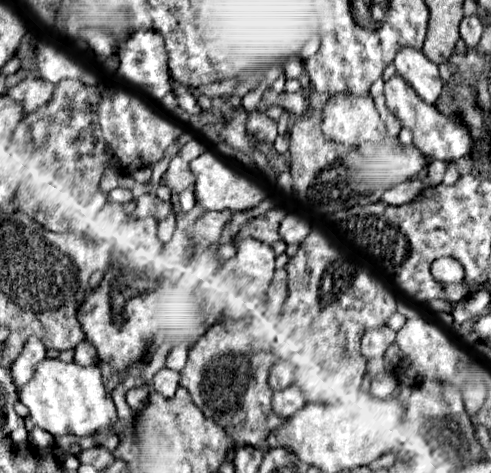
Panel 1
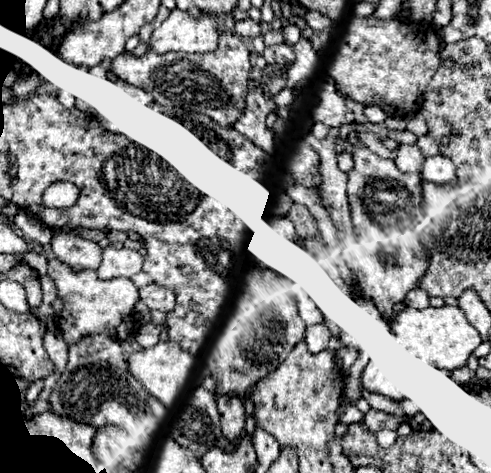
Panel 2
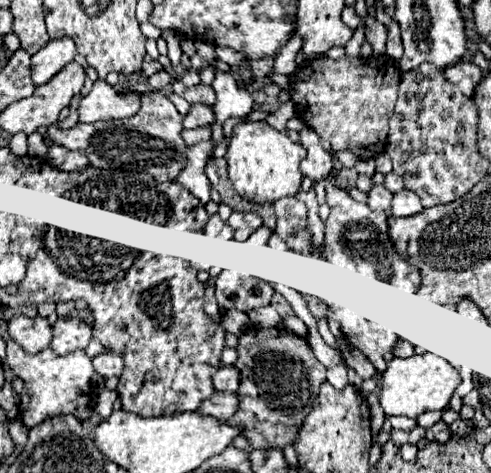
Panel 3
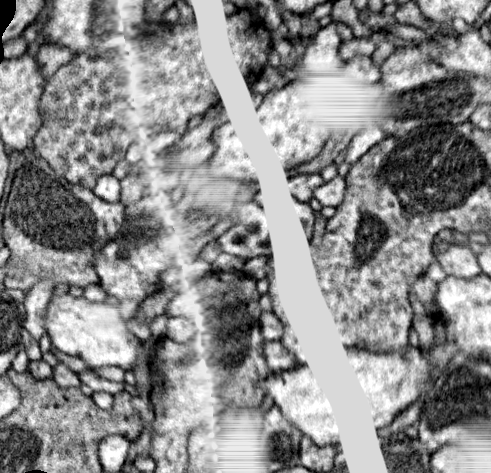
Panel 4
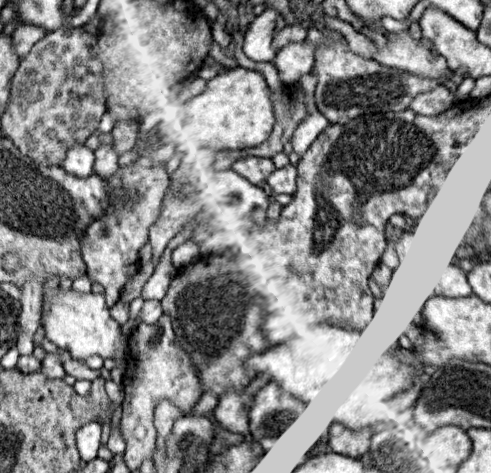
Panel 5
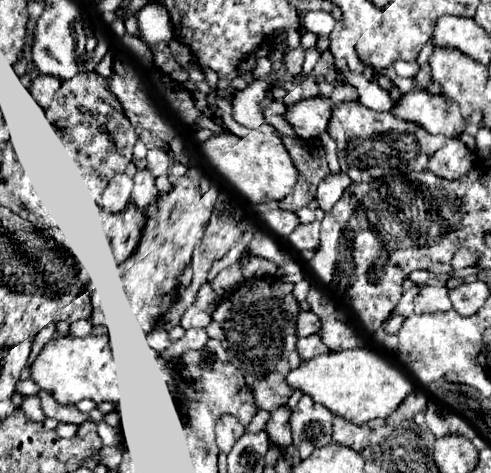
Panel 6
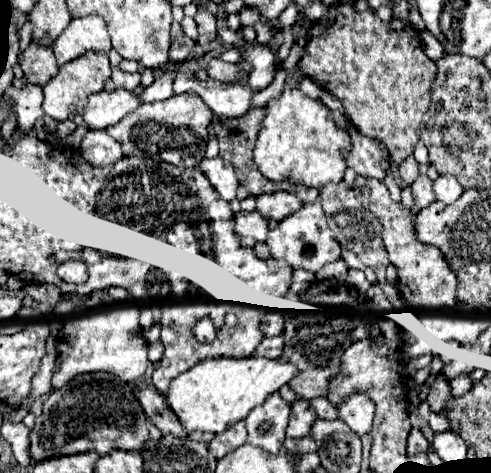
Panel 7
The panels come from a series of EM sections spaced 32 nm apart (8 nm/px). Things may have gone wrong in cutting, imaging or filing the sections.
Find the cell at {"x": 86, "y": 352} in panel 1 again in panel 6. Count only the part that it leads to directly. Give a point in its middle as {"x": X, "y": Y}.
{"x": 83, "y": 327}

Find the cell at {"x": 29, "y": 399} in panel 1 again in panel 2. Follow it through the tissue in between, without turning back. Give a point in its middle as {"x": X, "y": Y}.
{"x": 438, "y": 339}

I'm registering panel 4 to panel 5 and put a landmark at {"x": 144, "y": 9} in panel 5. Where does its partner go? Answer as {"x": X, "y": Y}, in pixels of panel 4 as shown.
{"x": 188, "y": 27}

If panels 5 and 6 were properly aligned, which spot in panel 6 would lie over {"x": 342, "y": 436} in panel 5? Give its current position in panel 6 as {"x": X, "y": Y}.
{"x": 346, "y": 428}

